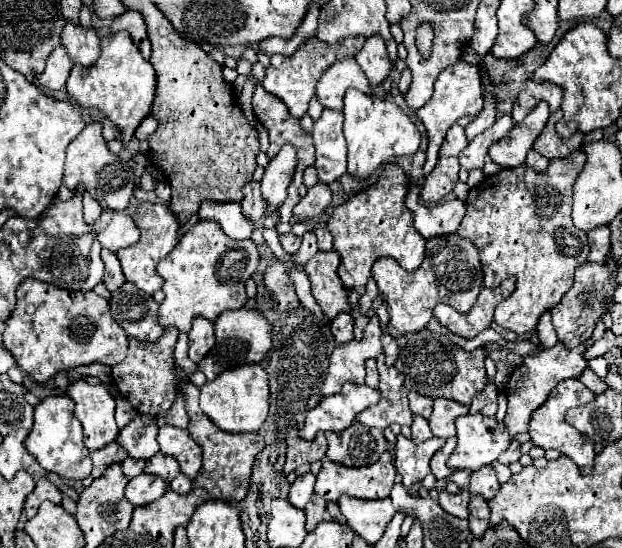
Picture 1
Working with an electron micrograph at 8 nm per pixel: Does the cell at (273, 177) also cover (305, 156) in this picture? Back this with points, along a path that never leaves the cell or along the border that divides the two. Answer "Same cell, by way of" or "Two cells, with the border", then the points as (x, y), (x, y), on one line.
Two cells, with the border (270, 159), (273, 159), (284, 145), (292, 145), (292, 147), (296, 148), (297, 163), (288, 189), (288, 196), (282, 207), (277, 211)

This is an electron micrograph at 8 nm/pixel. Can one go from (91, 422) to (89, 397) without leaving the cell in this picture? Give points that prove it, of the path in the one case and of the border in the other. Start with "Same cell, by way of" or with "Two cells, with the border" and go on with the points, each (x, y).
Same cell, by way of (89, 410)

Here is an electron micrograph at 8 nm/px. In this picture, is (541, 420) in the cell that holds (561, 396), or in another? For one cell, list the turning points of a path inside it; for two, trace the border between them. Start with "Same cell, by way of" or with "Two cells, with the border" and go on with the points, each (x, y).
Same cell, by way of (554, 409)

